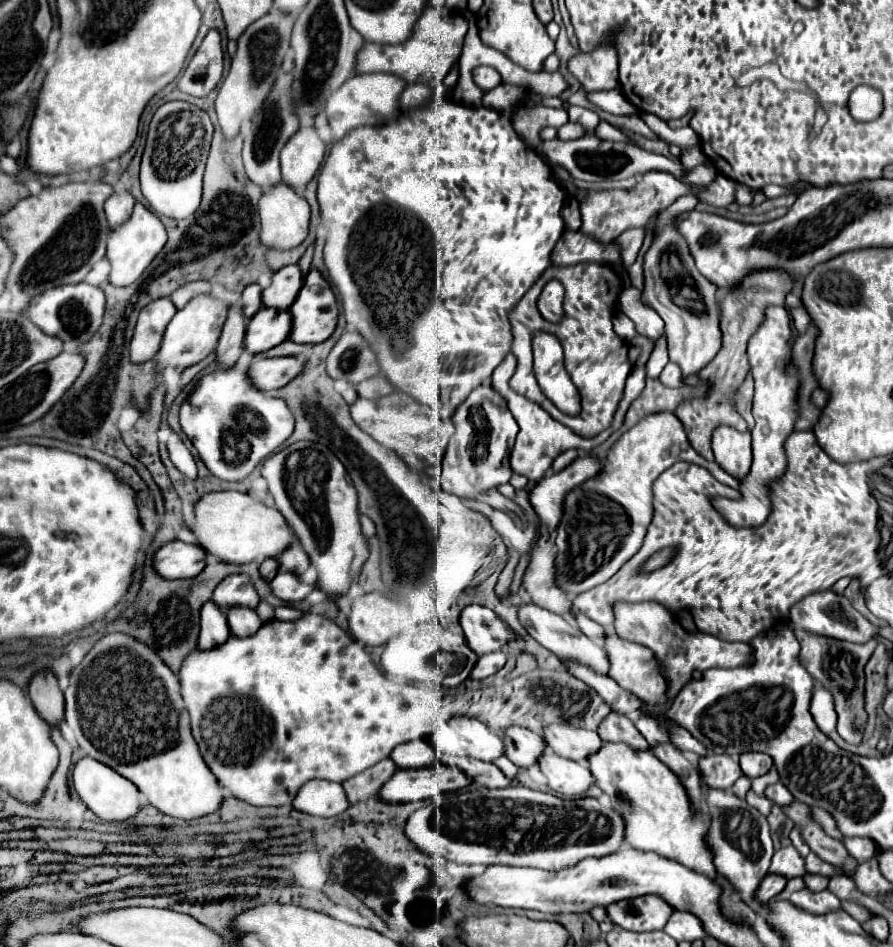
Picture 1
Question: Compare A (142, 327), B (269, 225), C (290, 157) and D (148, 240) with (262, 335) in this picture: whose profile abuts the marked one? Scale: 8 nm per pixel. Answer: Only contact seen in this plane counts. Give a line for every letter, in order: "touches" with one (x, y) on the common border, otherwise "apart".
A: apart
B: apart
C: apart
D: apart

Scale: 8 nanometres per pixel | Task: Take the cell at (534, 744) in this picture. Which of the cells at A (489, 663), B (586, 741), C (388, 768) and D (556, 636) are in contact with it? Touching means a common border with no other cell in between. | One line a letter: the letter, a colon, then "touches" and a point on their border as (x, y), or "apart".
A: apart
B: touches (546, 740)
C: apart
D: apart

